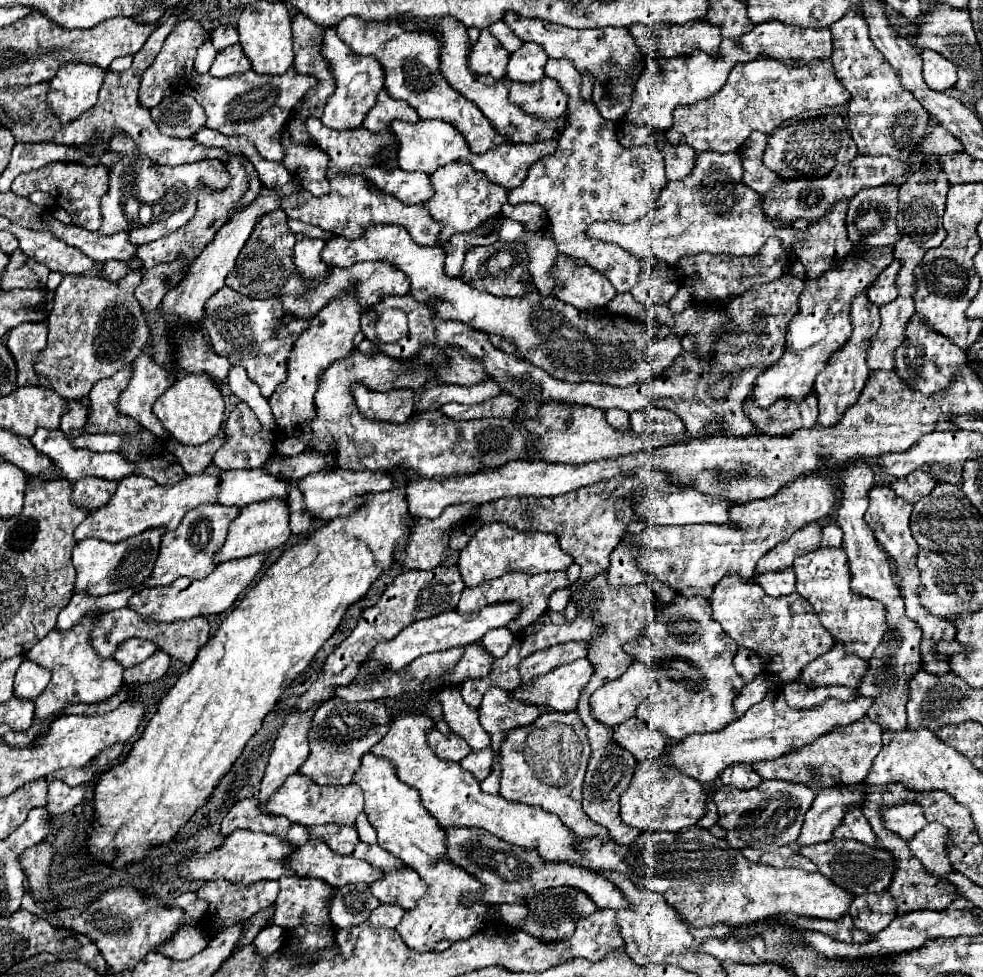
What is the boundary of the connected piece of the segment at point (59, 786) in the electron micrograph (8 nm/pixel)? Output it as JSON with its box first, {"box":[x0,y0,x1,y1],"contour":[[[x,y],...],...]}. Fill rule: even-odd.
{"box":[45,780,85,816],"contour":[[[53,780],[53,782],[49,784],[45,810],[47,810],[51,816],[69,812],[69,810],[73,810],[73,808],[83,800],[83,794],[85,794],[85,788],[83,788],[83,786],[73,786],[73,788],[71,788],[71,786],[67,786],[65,782],[61,782],[61,780]]]}

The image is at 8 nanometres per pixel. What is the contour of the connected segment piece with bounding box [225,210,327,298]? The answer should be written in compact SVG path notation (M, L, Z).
M281 210L263 216L263 220L259 220L255 232L243 246L243 252L239 254L239 260L235 268L229 272L225 284L235 292L243 292L245 296L255 296L255 298L279 298L279 296L301 298L307 290L315 288L319 282L325 282L327 276L319 276L315 280L305 282L293 264L293 246L295 246L295 234L287 226L285 212Z

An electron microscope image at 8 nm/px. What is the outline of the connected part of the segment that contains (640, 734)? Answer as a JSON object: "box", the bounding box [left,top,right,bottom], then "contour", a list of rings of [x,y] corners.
{"box":[613,716,665,760],"contour":[[[637,716],[623,722],[613,730],[613,740],[621,748],[629,750],[637,760],[647,760],[663,754],[665,736],[653,730],[649,724],[643,724]]]}

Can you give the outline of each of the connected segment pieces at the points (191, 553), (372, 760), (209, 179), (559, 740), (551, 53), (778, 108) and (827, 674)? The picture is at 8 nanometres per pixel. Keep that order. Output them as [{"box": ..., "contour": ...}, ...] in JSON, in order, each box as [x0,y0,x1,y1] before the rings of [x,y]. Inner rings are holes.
[{"box":[141,504,241,588],"contour":[[[205,504],[205,506],[193,508],[191,512],[187,512],[187,516],[181,520],[179,528],[167,532],[163,536],[161,550],[159,550],[159,556],[155,560],[153,572],[143,582],[141,588],[167,586],[181,576],[187,576],[193,580],[209,576],[217,568],[217,564],[213,562],[213,556],[225,544],[229,524],[239,516],[239,512],[241,510],[237,506],[221,506],[221,504]]]},{"box":[353,752,489,952],"contour":[[[369,752],[361,758],[353,782],[359,784],[365,792],[365,814],[371,826],[377,830],[377,844],[399,860],[403,860],[403,864],[413,868],[429,884],[429,890],[419,900],[417,908],[407,910],[403,920],[395,928],[409,948],[425,952],[431,950],[431,946],[435,946],[443,938],[457,942],[483,930],[485,912],[489,910],[489,906],[475,904],[475,908],[463,908],[463,904],[459,904],[459,896],[465,896],[479,888],[479,880],[467,876],[463,868],[451,868],[451,864],[443,862],[443,828],[423,808],[419,792],[401,782],[395,774],[397,770],[393,762],[389,762],[387,758],[373,756]]]},{"box":[99,132,231,246],"contour":[[[123,132],[113,134],[109,148],[119,154],[121,160],[109,168],[109,192],[101,200],[103,224],[99,232],[115,234],[123,228],[131,228],[129,240],[135,246],[159,240],[187,224],[197,210],[197,188],[209,188],[213,192],[219,192],[231,182],[223,160],[201,160],[183,166],[161,166],[151,162],[151,158],[143,156],[137,150],[135,142]],[[141,206],[147,206],[147,224],[143,224],[139,218]]]},{"box":[501,712,609,840],"contour":[[[543,712],[531,728],[517,728],[507,736],[501,746],[501,796],[505,800],[541,806],[547,812],[557,814],[567,828],[579,838],[595,836],[609,840],[607,828],[587,818],[581,808],[581,790],[587,762],[591,758],[591,746],[587,740],[587,728],[577,712]]]},{"box":[503,12,641,120],"contour":[[[507,12],[503,22],[519,36],[523,42],[535,42],[543,46],[549,58],[567,58],[575,64],[579,72],[587,72],[593,80],[593,102],[599,112],[607,120],[619,120],[623,112],[629,110],[631,96],[635,90],[635,82],[629,80],[633,70],[641,70],[641,52],[635,46],[635,40],[625,28],[597,28],[597,30],[575,30],[559,24],[547,24],[543,20],[527,20],[523,16],[515,16],[515,12]]]},{"box":[667,60,849,152],"contour":[[[753,60],[747,64],[737,64],[731,70],[731,76],[727,78],[727,84],[711,98],[699,100],[689,106],[677,106],[673,110],[673,126],[667,130],[667,142],[671,144],[689,144],[695,148],[695,152],[735,152],[739,146],[747,140],[747,136],[755,130],[771,134],[775,128],[779,128],[783,122],[791,118],[799,118],[807,112],[817,112],[825,106],[835,108],[849,102],[849,92],[841,88],[839,80],[835,78],[835,70],[831,62],[823,64],[809,64],[807,68],[801,68],[799,64],[779,64],[779,60]]]},{"box":[801,640,867,690],"contour":[[[835,640],[831,652],[819,656],[803,670],[801,680],[807,684],[839,684],[857,690],[863,672],[867,672],[867,660],[861,660],[859,656],[847,656],[843,644]]]}]

